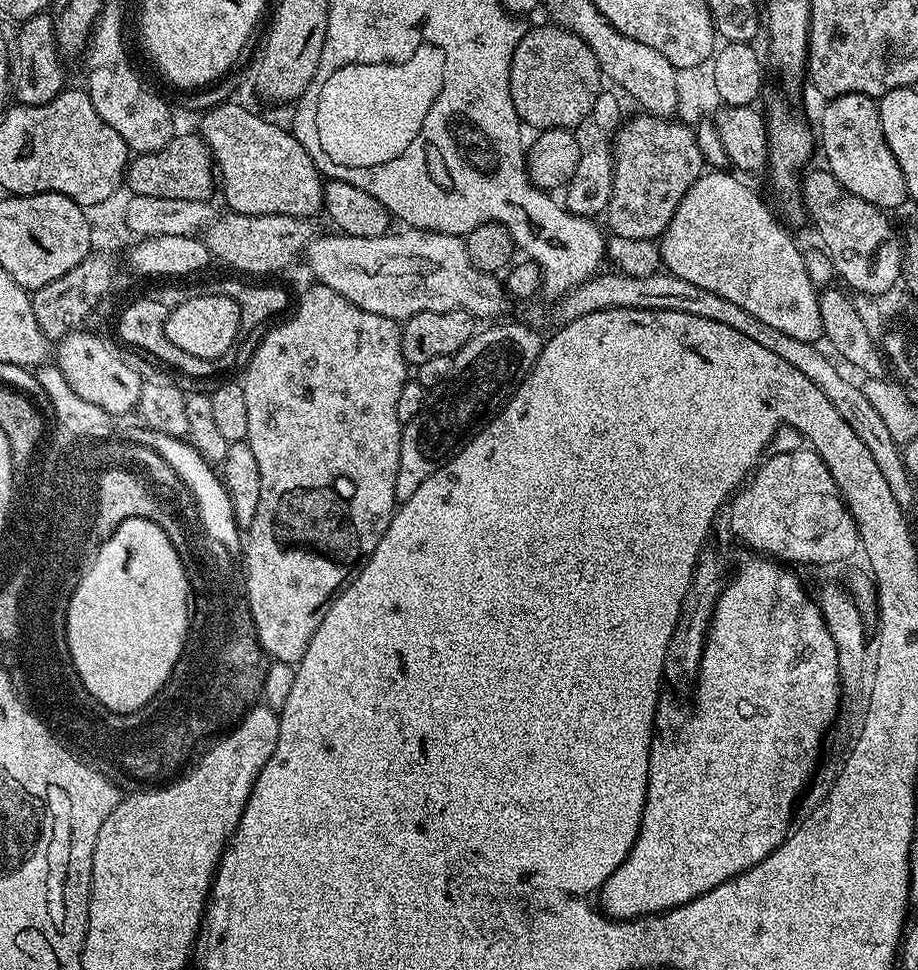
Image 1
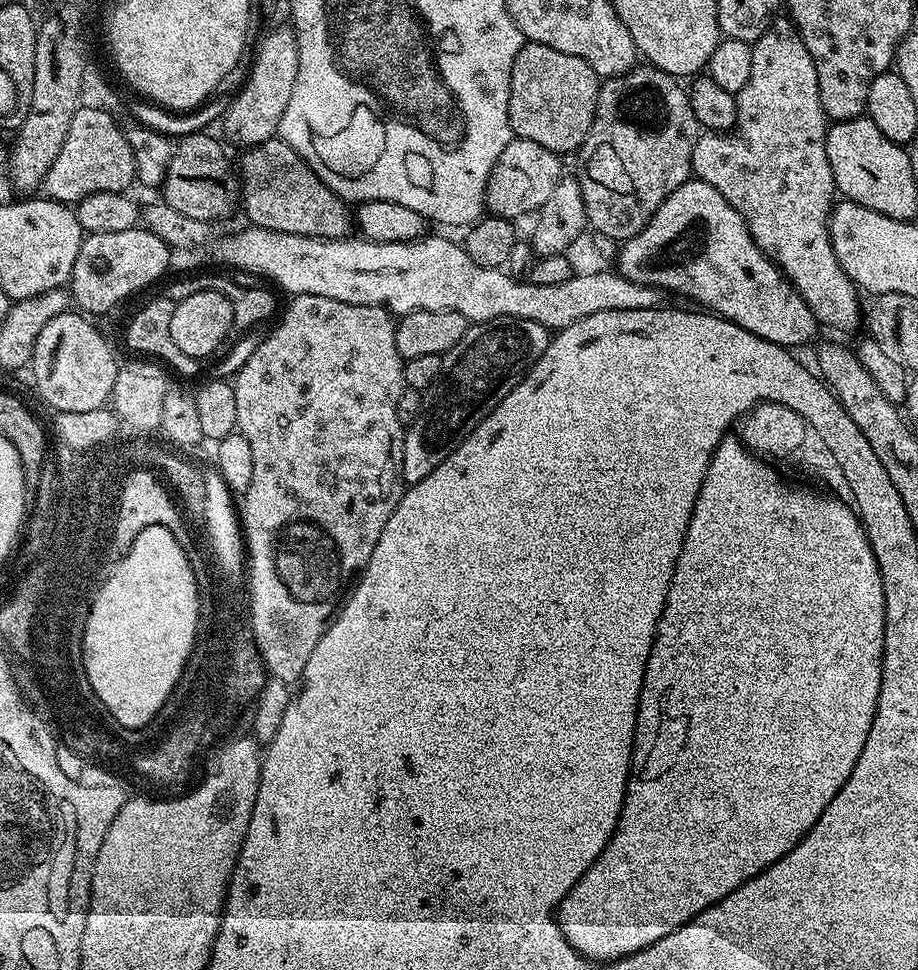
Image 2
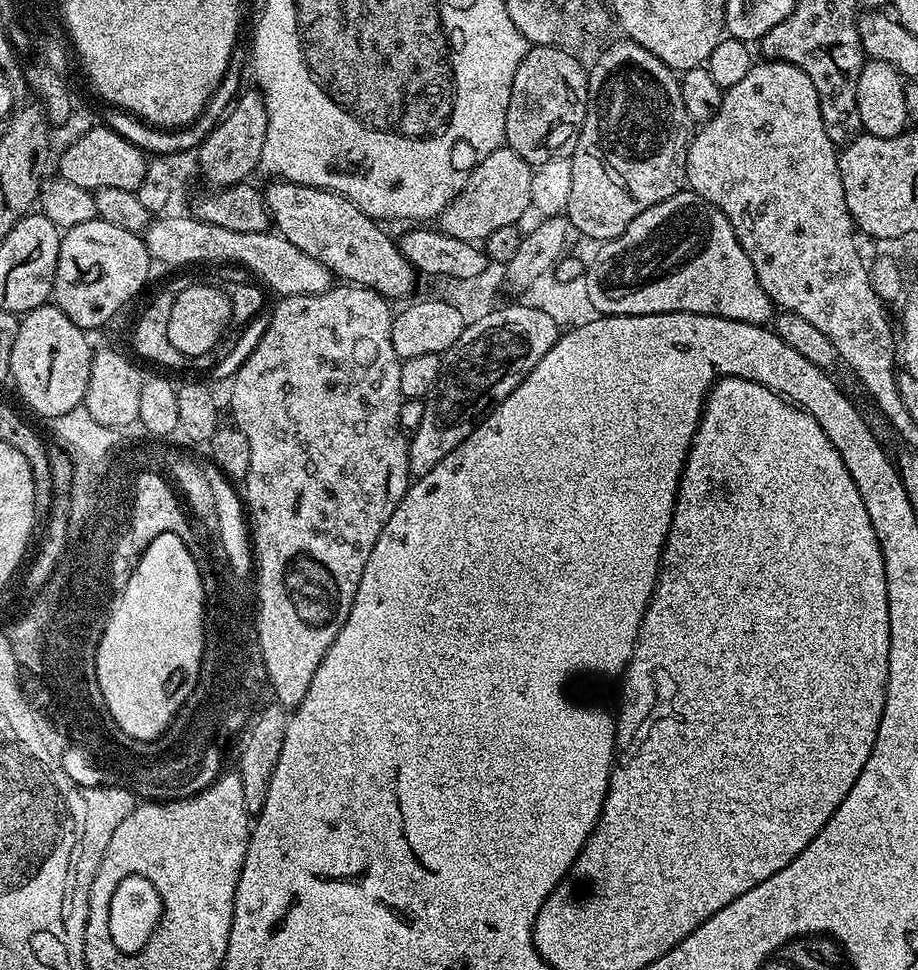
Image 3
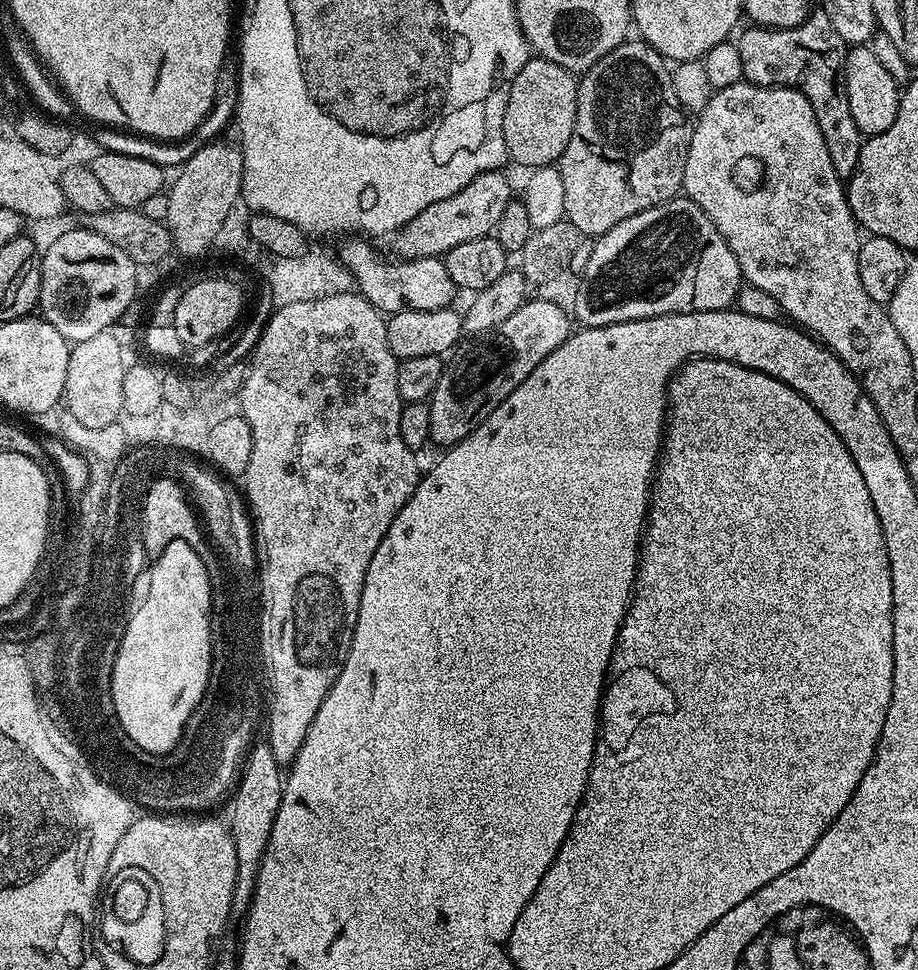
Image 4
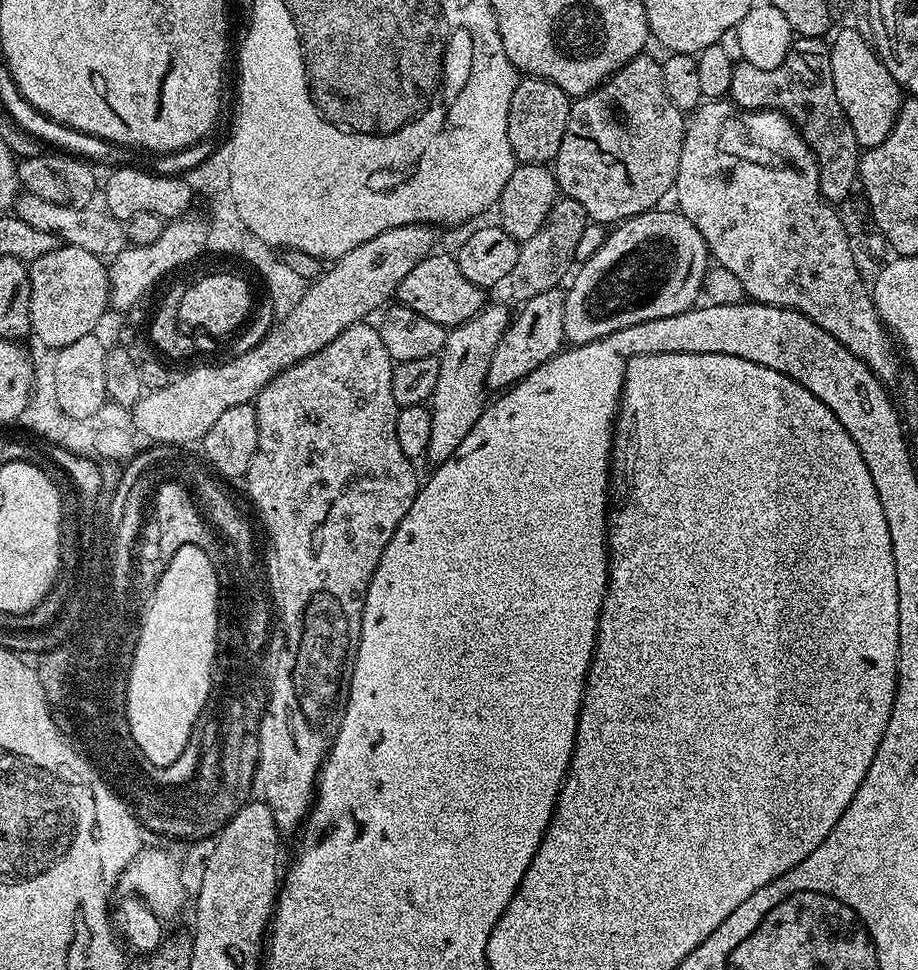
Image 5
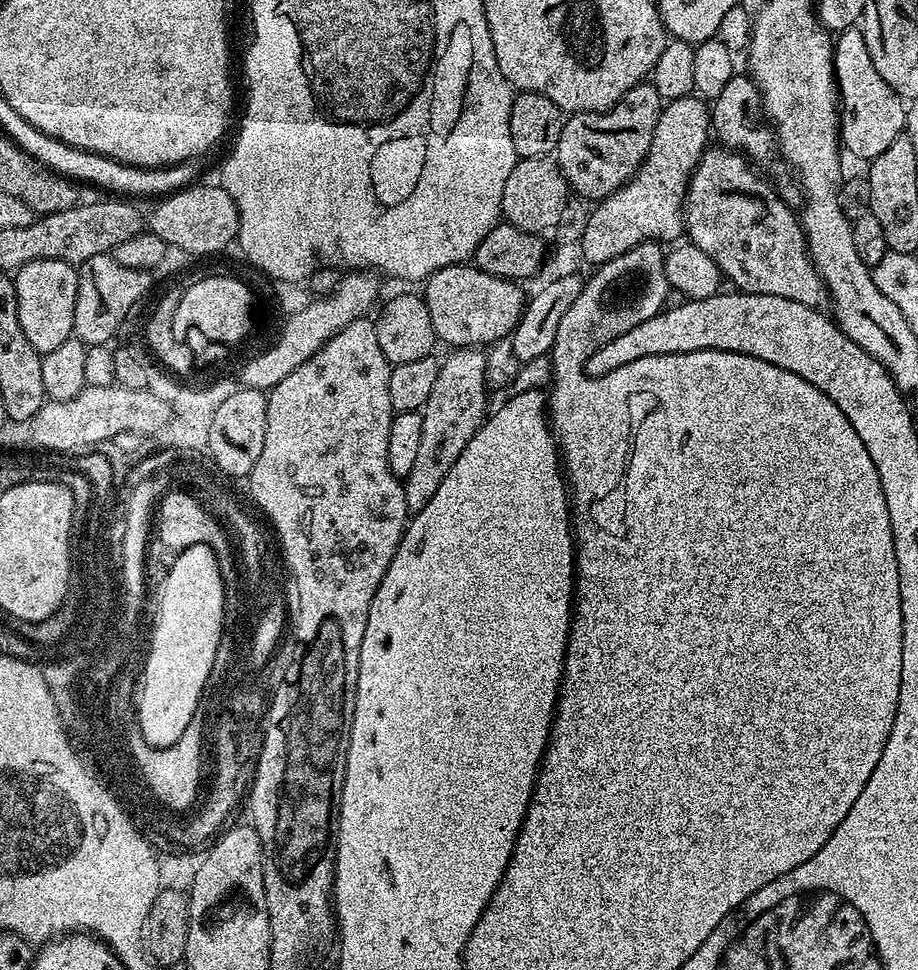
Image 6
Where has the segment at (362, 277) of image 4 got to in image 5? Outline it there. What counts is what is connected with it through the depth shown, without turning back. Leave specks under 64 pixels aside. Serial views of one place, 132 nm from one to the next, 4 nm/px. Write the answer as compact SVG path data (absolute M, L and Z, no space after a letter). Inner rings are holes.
M437 251L428 256L398 286L395 299L410 310L422 314L422 318L430 318L430 322L438 322L445 330L458 327L484 309L486 303L485 289L474 286L466 278L462 278L462 270L458 270L455 255Z

